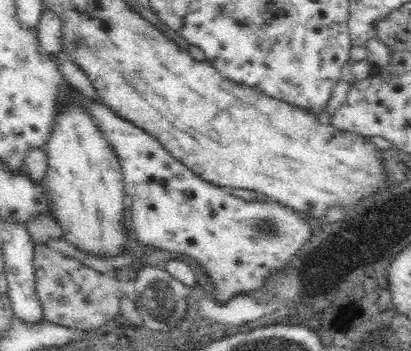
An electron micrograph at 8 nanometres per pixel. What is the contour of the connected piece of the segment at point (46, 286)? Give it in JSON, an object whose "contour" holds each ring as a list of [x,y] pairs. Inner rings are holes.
{"contour":[[[37,243],[33,253],[33,266],[37,294],[44,308],[44,318],[49,323],[88,332],[91,328],[102,327],[121,313],[121,282],[108,279],[108,275],[104,277],[99,271],[92,271],[92,268],[76,257],[69,256],[60,249]],[[108,287],[112,287],[112,291]]]}

